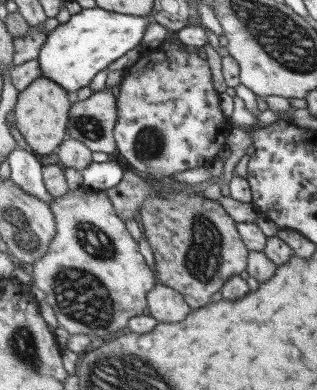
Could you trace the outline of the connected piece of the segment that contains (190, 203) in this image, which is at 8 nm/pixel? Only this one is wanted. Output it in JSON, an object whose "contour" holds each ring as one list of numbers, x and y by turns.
{"contour":[[181,184,174,186,168,194,148,194,142,198,138,213,141,234,155,259,157,282,179,292,192,309,203,307,229,277,243,272,248,255,236,223,218,202,201,195,202,187,204,184]]}

